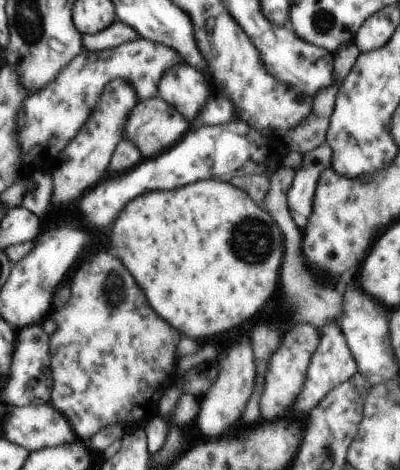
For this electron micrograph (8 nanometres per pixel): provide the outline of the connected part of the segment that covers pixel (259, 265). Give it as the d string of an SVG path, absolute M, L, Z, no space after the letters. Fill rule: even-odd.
M208 179L208 181L198 181L198 183L192 183L192 185L174 189L174 191L150 191L146 195L140 195L138 199L132 199L122 211L124 213L114 223L114 233L111 233L111 235L126 269L132 273L132 277L142 287L148 303L154 307L154 311L158 315L162 315L162 319L166 319L172 327L186 333L188 337L192 337L196 341L206 341L206 339L212 339L220 333L230 333L236 327L240 327L242 323L246 323L248 319L252 319L266 305L266 301L272 297L272 293L276 289L276 283L278 283L278 269L280 269L282 255L284 255L282 245L284 245L285 240L282 241L282 231L270 213L266 209L258 207L257 202L243 189L238 189L230 183Z

